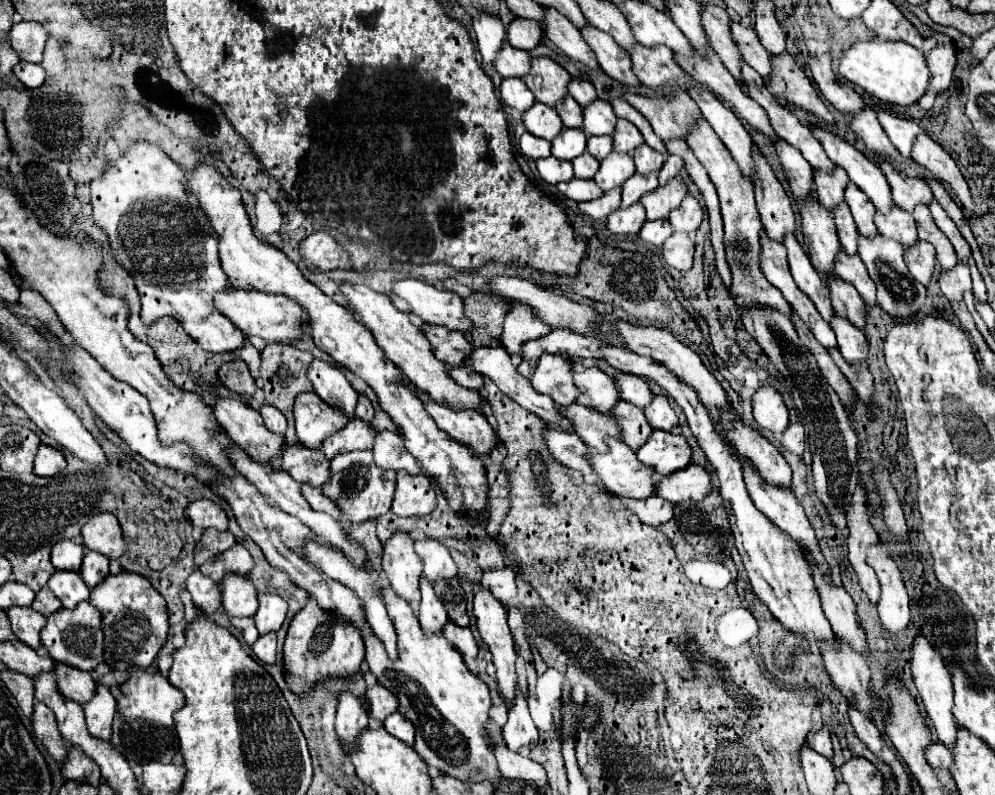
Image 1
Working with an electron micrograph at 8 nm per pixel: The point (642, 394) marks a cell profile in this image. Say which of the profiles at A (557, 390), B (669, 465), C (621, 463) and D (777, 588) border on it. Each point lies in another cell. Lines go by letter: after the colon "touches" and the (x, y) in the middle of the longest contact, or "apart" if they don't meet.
A: apart
B: apart
C: apart
D: touches (634, 374)

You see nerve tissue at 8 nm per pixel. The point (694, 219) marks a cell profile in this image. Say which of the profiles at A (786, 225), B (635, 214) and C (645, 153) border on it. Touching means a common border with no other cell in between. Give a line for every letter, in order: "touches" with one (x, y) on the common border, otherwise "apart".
A: apart
B: apart
C: apart

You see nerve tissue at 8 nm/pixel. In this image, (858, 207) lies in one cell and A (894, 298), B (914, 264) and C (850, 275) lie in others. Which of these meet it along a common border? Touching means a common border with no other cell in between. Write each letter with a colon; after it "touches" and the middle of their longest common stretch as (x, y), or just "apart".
A: touches (868, 236)
B: apart
C: apart

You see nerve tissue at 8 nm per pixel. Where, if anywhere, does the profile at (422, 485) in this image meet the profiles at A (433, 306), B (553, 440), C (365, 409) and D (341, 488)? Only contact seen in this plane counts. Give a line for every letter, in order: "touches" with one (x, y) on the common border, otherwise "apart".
A: apart
B: apart
C: apart
D: touches (394, 491)

